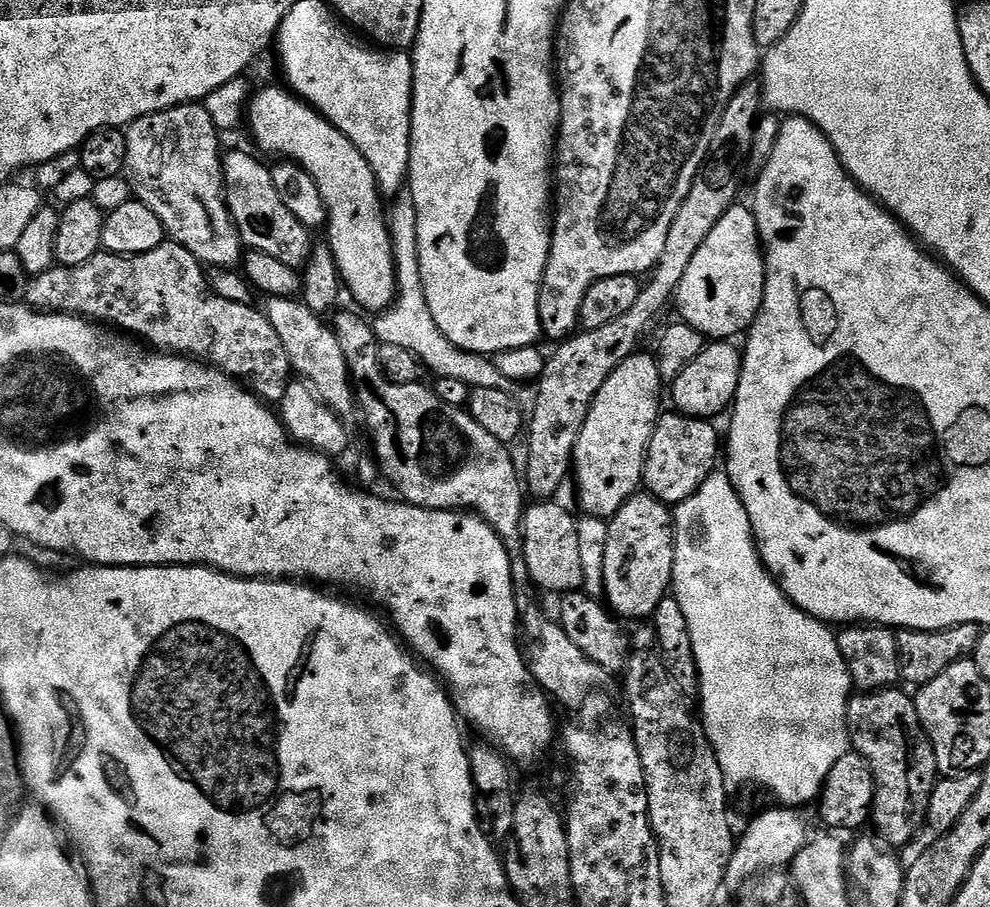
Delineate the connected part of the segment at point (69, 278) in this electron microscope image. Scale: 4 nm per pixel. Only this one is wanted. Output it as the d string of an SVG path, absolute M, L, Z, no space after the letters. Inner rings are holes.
M165 242L159 244L154 250L150 250L146 254L138 254L137 256L119 256L113 252L101 250L96 253L94 258L90 258L78 266L70 266L69 268L57 266L51 268L29 279L28 289L24 295L23 303L37 310L67 312L70 316L82 316L86 320L99 322L105 326L112 325L119 329L121 333L127 334L133 338L139 338L145 345L151 346L153 349L169 354L179 354L201 362L207 362L211 367L218 369L220 372L225 372L227 376L231 376L233 380L240 381L253 396L259 396L260 399L264 401L265 405L268 406L279 405L280 399L286 394L287 386L290 383L290 377L293 375L290 362L286 358L286 350L282 350L282 342L278 338L278 334L274 334L274 326L270 326L270 322L265 318L263 311L252 304L230 302L226 298L217 296L215 292L206 290L205 265L201 264L198 258L194 258L194 254L190 254L190 250L186 250L181 244Z

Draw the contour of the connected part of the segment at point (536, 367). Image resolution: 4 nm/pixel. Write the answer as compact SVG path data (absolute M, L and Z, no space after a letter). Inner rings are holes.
M401 190L394 198L390 208L388 231L392 233L392 253L396 263L396 299L390 307L375 317L376 338L380 344L397 344L410 350L424 364L433 377L458 378L466 382L469 389L476 387L494 387L507 389L508 380L514 382L534 382L544 369L545 357L534 346L522 347L514 351L499 352L493 361L476 352L463 352L434 322L430 306L426 306L426 290L422 286L422 266L418 262L418 214L414 210L414 198L411 191Z

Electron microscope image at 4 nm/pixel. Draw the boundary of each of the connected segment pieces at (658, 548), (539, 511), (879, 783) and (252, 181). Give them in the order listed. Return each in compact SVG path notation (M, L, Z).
M637 494L613 514L607 526L603 599L621 621L647 621L672 587L676 553L673 509L658 498Z
M532 502L524 510L524 557L528 579L548 592L563 594L583 589L582 550L578 550L577 517L557 502Z
M899 687L880 688L877 692L860 692L848 702L848 739L851 747L866 762L874 778L874 802L870 817L871 827L876 827L875 835L893 849L900 850L925 827L930 806L930 794L938 779L936 755L930 738L918 718L916 701L911 695L899 692Z
M232 152L223 157L224 197L228 200L232 220L240 232L241 241L251 251L270 254L270 258L278 258L278 262L286 262L286 266L303 269L312 253L313 237L308 237L311 236L309 229L304 228L286 206L282 206L271 167L267 163L264 165L259 155L256 156L248 152Z

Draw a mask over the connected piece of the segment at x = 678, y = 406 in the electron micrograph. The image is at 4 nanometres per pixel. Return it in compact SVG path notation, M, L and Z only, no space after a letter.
M712 342L704 347L702 354L678 374L676 380L671 381L672 400L675 411L682 416L697 418L716 418L720 411L733 407L736 391L740 385L740 372L744 369L742 352L735 348L732 342Z

